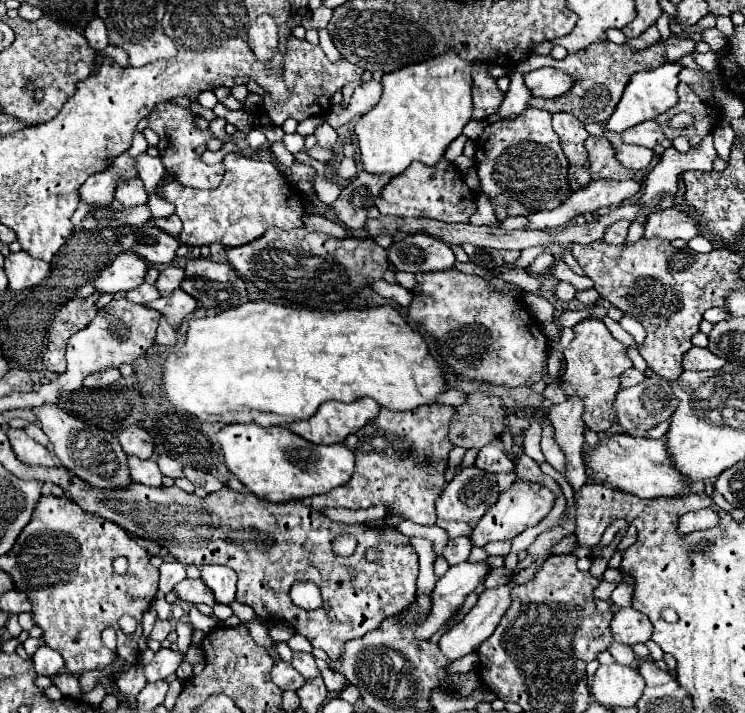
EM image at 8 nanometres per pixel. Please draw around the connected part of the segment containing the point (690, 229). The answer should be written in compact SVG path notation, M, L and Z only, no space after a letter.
M671 207L659 213L649 215L647 225L645 225L645 233L643 239L665 239L665 241L673 241L673 239L693 239L697 237L697 221L693 217L689 217L687 213Z

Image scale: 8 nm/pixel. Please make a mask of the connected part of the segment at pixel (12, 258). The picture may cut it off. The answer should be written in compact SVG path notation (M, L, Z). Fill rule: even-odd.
M17 251L5 257L5 273L9 277L9 289L19 291L47 279L51 265L41 259L33 259L27 251Z

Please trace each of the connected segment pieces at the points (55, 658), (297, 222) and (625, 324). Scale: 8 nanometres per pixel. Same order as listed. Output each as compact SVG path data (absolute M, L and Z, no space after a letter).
M47 645L39 647L31 659L35 663L37 675L49 675L49 677L51 675L57 675L63 669L63 665L65 665L63 663L63 657L55 649L51 649Z
M229 153L223 159L225 175L217 189L193 189L183 187L177 181L169 179L157 189L161 199L167 199L175 205L175 215L183 223L179 241L185 245L211 245L221 243L225 247L237 247L255 241L271 227L291 231L303 227L303 205L291 205L289 197L293 195L291 183L285 175L271 163L253 161L249 157Z
M624 315L619 323L625 331L634 337L634 340L638 345L643 343L646 337L646 331L636 319Z

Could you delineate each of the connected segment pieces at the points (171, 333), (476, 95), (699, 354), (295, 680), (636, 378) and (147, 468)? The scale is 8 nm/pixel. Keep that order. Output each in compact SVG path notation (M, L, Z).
M165 317L159 319L159 327L157 327L157 337L155 337L155 341L157 341L159 345L165 345L165 347L177 343L177 331L167 323Z
M477 63L473 69L473 117L487 119L491 113L497 113L505 95L497 89L495 79L487 73L487 65Z
M691 347L683 357L683 369L685 371L705 371L705 369L721 369L727 361L713 355L707 349Z
M277 661L273 663L273 671L271 671L271 681L281 687L283 691L291 689L291 691L297 691L305 679L301 679L301 675L297 675L297 671L293 671L293 665L291 663L285 663L285 661Z
M633 367L633 369L629 369L629 371L625 371L625 373L621 375L621 387L633 387L633 385L641 383L643 379L645 379L645 373Z
M129 457L129 467L131 467L131 477L135 483L141 485L151 485L151 487L161 487L161 471L157 467L155 459L139 459L139 457Z

